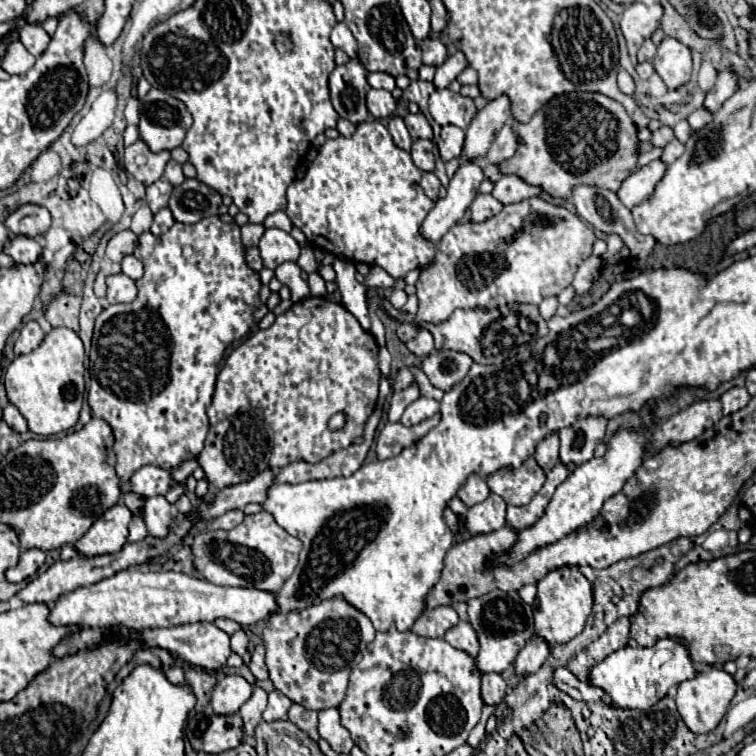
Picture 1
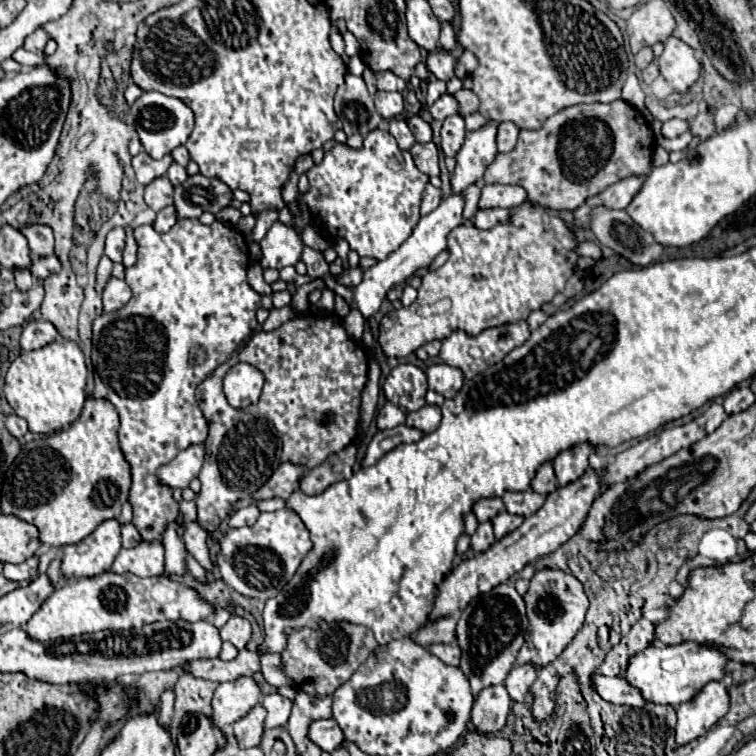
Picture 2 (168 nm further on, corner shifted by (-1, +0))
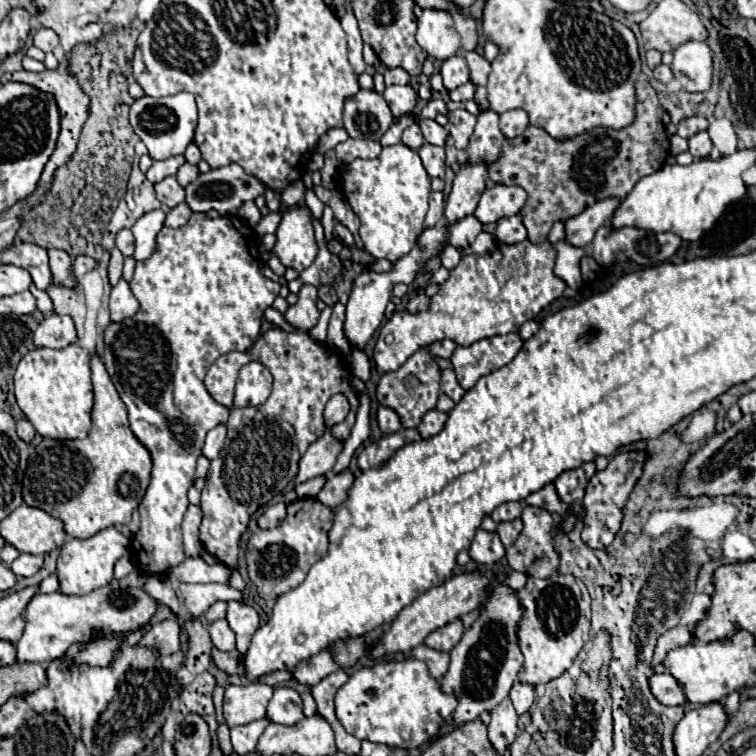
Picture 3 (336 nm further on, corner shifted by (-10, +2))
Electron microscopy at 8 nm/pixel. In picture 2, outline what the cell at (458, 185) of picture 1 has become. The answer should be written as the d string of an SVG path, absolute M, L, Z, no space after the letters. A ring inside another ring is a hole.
M452 194L452 196L444 198L434 212L430 212L428 216L420 218L420 222L414 228L412 236L398 250L390 252L386 260L382 260L382 262L374 264L372 268L364 270L364 278L362 278L362 282L358 286L350 288L350 286L338 284L334 281L330 273L323 276L322 279L326 282L328 288L332 289L337 295L342 296L348 302L350 308L360 310L362 316L368 320L372 314L378 312L378 308L380 308L380 304L382 304L382 300L384 300L384 296L386 296L386 292L390 288L394 288L394 286L406 282L408 278L412 278L412 274L416 270L430 266L430 262L446 248L446 236L448 236L448 232L452 228L456 228L458 224L462 224L462 208L464 208L462 194L458 194L458 196Z

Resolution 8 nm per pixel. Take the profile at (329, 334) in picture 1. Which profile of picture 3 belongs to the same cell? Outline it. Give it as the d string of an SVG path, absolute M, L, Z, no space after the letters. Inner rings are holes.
M271 328L259 336L259 340L245 352L247 360L257 360L273 374L271 396L259 408L233 408L233 376L245 362L239 362L243 354L227 352L213 362L205 376L205 388L219 402L231 410L227 420L227 442L221 454L211 462L205 486L207 494L201 494L201 542L205 550L217 556L225 566L237 566L239 538L245 532L251 514L277 496L285 484L291 484L297 464L293 464L293 452L303 454L313 442L325 432L323 408L327 400L341 392L349 398L351 412L343 424L331 428L337 440L345 440L355 422L359 398L351 386L351 364L349 360L331 348L329 344L317 342L305 330L285 332Z

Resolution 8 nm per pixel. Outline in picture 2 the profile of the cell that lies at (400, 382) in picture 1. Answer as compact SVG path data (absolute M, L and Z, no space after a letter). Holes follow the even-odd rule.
M398 364L384 380L384 396L388 402L396 404L404 414L420 410L426 400L428 384L426 374L414 364Z

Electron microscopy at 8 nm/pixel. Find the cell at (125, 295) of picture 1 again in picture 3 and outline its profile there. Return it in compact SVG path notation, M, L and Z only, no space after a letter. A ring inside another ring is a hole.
M123 278L111 290L109 310L111 310L111 320L113 322L119 322L119 320L123 320L127 316L133 316L139 310L139 302L137 302L137 298L131 292L129 282L125 282Z

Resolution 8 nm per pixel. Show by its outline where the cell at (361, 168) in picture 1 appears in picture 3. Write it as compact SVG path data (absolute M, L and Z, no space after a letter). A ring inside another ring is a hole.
M395 144L385 146L377 158L357 158L343 166L339 184L345 184L345 198L361 220L359 236L373 258L387 258L393 262L415 246L417 236L425 228L427 198L431 192L431 176L415 150L405 144Z

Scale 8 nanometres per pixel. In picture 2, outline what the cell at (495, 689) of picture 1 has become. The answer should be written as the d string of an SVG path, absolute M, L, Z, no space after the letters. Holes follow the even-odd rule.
M502 684L494 688L486 688L486 692L482 692L482 696L478 696L478 700L474 702L470 720L478 732L492 734L504 728L510 708L512 708L512 700Z

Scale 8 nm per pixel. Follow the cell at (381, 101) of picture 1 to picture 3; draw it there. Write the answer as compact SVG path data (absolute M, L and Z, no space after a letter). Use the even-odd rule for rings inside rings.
M387 86L383 96L395 118L413 112L413 108L417 104L417 94L411 86Z

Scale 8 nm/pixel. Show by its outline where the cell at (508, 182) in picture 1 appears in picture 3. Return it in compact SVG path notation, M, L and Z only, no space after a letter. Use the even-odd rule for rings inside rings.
M493 184L487 188L477 204L475 216L481 224L495 224L503 216L519 214L527 200L527 192L521 186Z

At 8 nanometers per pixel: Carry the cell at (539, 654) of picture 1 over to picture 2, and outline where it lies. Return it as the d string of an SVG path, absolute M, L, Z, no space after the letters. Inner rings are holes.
M530 664L514 666L514 668L510 670L506 682L504 682L504 686L506 686L510 698L512 698L514 702L522 702L524 696L528 694L528 690L530 690L530 686L534 684L536 676L538 676L538 670L536 670L536 668L530 668Z

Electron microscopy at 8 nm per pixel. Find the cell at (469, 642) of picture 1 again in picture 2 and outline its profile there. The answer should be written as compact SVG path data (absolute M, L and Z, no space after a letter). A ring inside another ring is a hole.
M432 644L426 650L434 656L438 656L448 666L456 666L458 660L460 660L460 652L458 652L456 644Z

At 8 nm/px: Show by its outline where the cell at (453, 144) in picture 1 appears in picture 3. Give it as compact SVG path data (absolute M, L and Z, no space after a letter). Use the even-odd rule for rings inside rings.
M453 110L449 112L449 134L455 140L455 148L465 148L473 134L477 118L467 110Z

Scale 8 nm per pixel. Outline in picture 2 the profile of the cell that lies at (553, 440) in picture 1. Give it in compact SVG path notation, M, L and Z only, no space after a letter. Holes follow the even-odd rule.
M544 464L538 470L538 476L534 476L534 480L532 480L532 490L542 494L542 496L548 496L550 492L556 490L556 480L554 480L552 464Z

